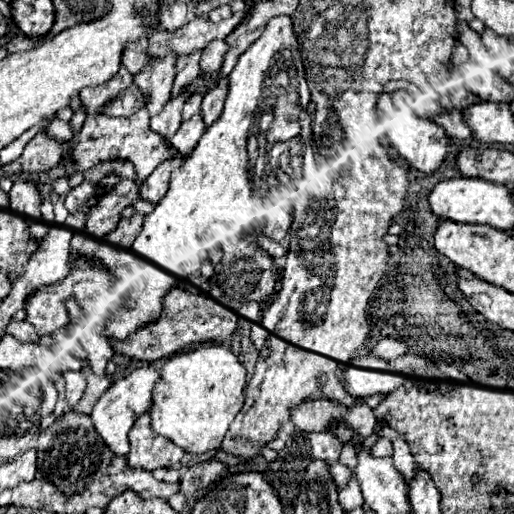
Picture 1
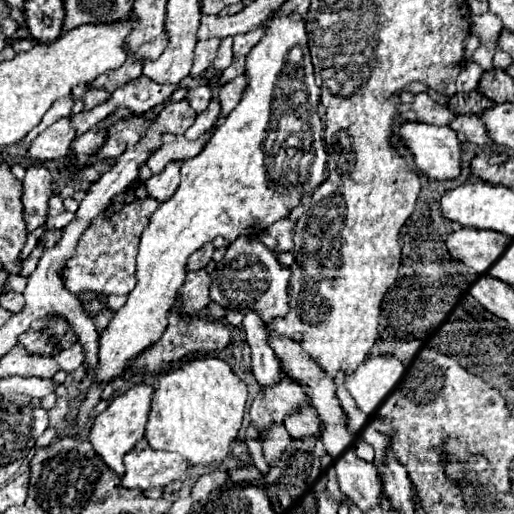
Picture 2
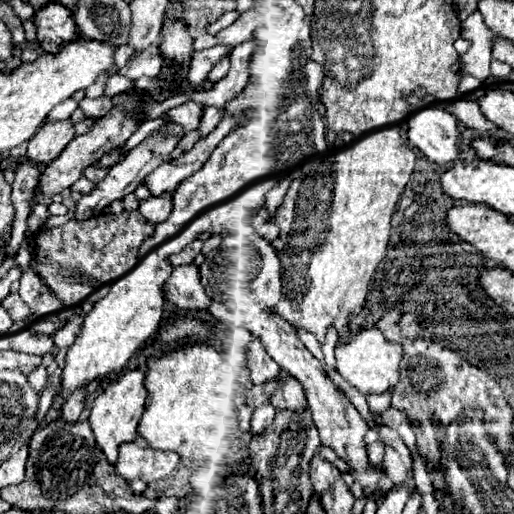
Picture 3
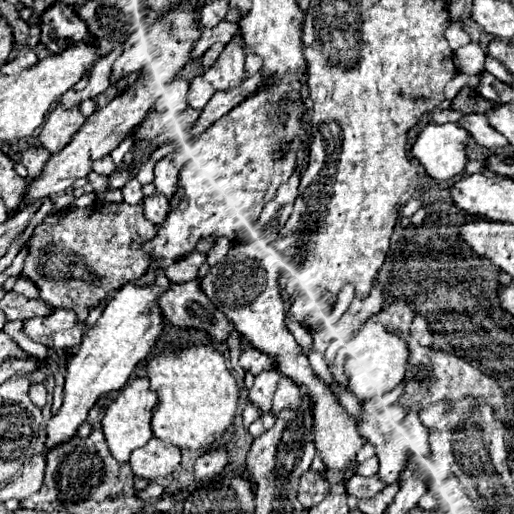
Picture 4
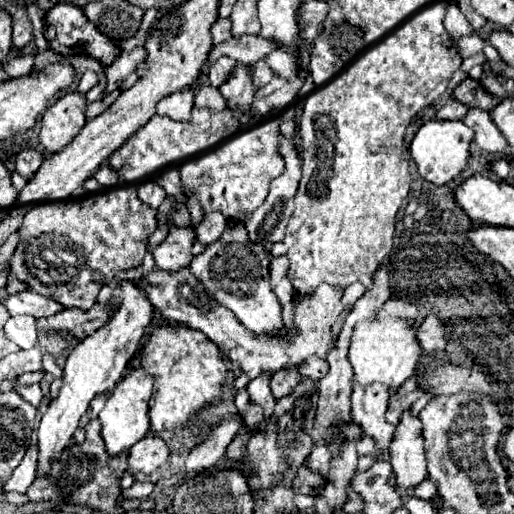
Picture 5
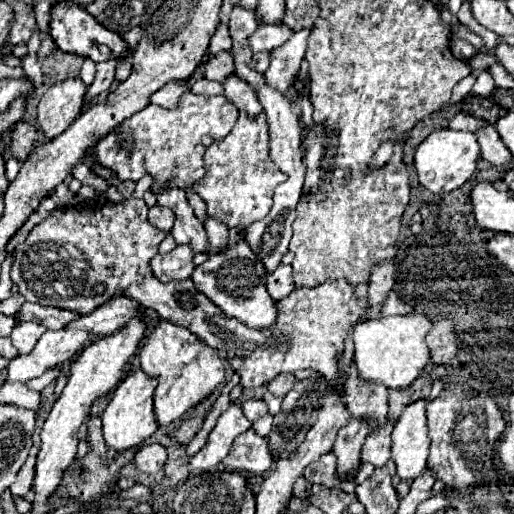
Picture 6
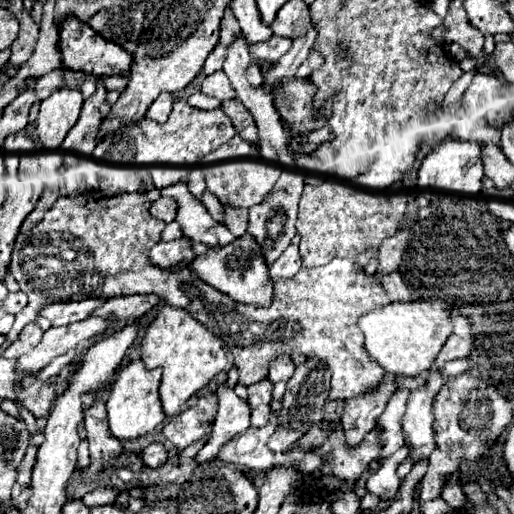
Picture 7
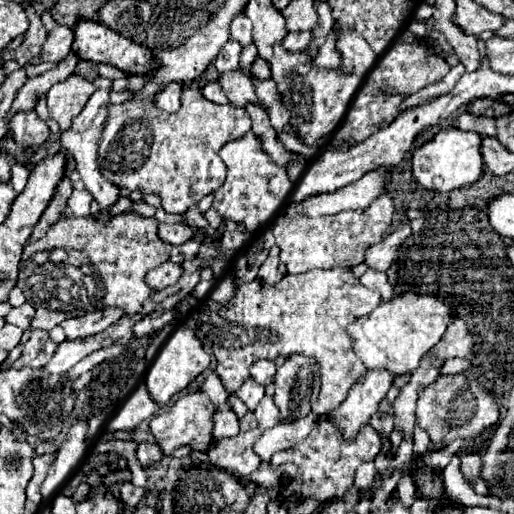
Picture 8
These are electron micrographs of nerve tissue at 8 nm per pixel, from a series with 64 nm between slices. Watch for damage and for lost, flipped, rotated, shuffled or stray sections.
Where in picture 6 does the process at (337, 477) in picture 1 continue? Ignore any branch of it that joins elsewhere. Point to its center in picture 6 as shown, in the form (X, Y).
(302, 488)

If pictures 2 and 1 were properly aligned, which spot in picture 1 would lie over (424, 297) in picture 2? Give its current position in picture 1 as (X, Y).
(414, 292)

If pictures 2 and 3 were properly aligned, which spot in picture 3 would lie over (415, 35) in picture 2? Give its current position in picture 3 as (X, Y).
(410, 36)

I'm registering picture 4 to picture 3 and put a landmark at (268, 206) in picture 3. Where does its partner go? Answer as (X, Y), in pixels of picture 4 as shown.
(267, 219)

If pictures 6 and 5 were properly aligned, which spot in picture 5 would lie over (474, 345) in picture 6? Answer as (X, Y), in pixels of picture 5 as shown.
(472, 341)

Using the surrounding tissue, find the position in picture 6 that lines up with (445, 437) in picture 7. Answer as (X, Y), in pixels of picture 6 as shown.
(437, 442)

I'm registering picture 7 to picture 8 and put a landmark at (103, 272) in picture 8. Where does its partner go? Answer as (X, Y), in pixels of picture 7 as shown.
(97, 255)

